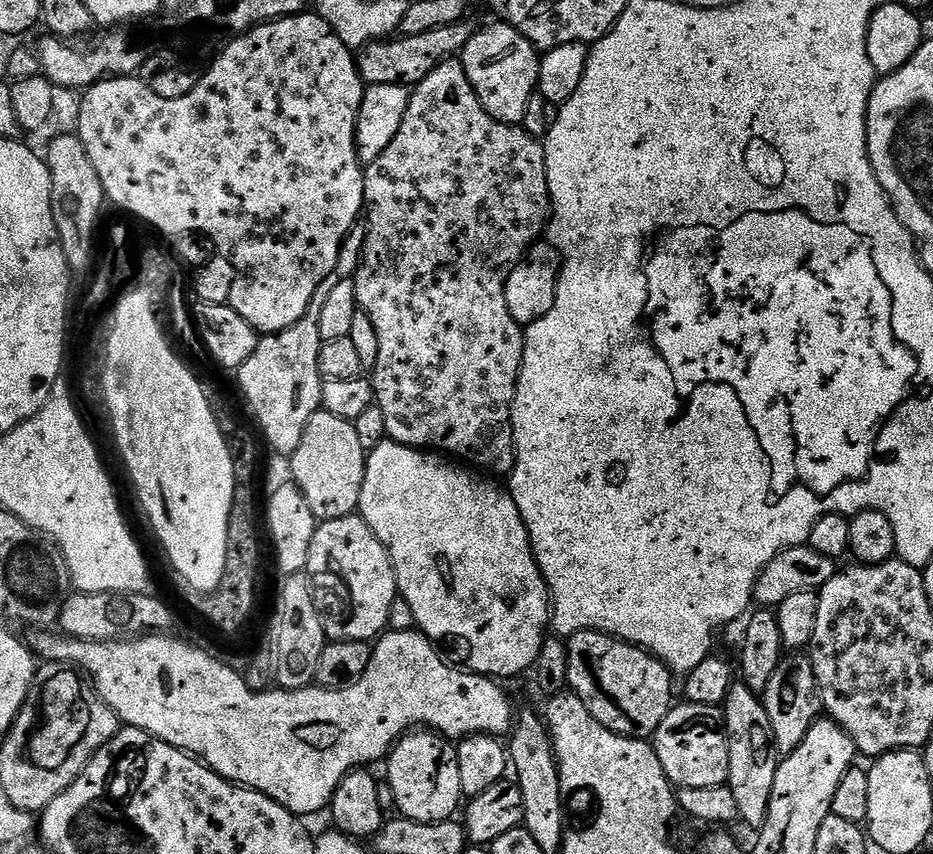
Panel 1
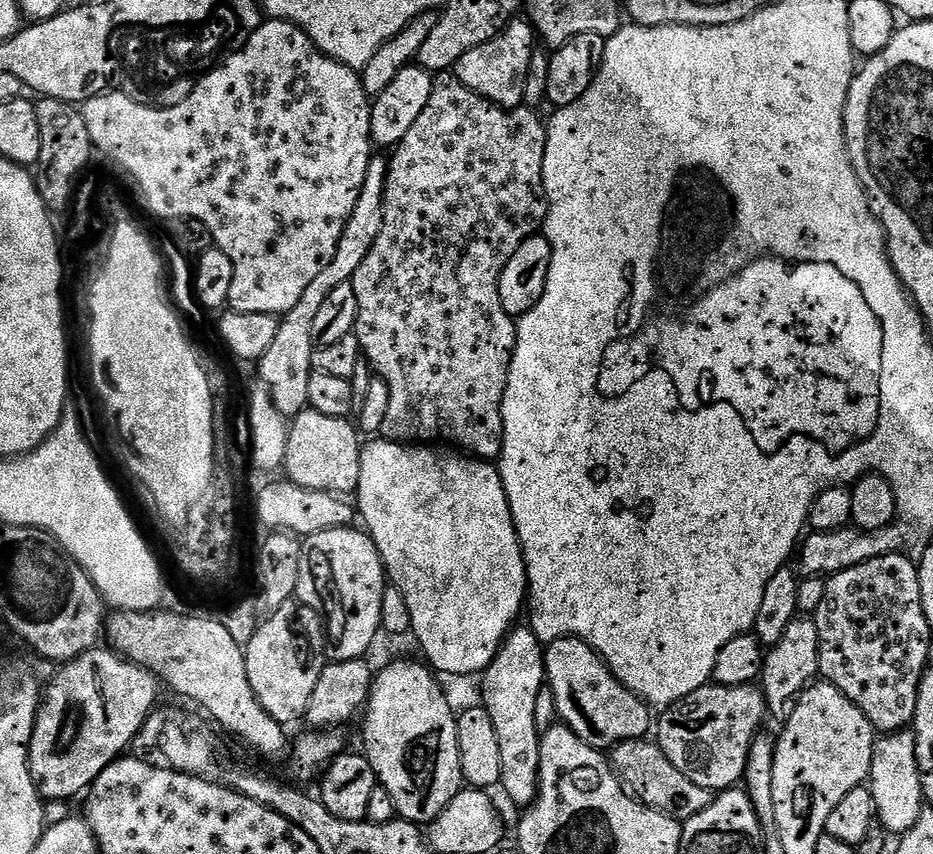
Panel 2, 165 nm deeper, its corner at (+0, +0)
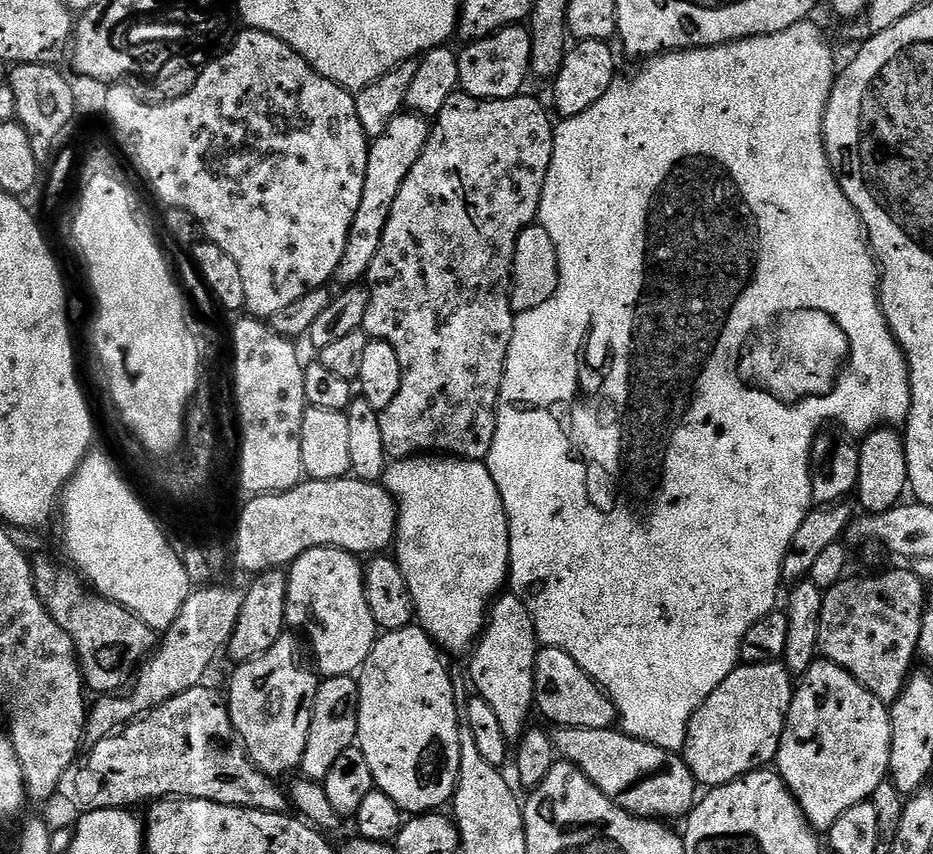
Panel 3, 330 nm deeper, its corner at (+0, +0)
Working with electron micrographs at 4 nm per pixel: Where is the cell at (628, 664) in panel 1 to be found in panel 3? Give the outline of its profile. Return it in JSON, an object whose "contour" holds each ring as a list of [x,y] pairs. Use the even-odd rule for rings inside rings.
{"contour":[[[541,647],[532,667],[534,704],[553,725],[561,728],[610,728],[614,724],[611,701],[574,662],[557,648]]]}

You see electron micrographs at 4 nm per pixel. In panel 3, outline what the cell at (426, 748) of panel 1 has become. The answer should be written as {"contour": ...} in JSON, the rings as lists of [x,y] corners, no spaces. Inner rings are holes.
{"contour":[[[399,628],[384,632],[377,639],[358,673],[356,744],[366,758],[366,766],[370,766],[373,785],[408,814],[427,814],[443,809],[443,804],[445,807],[456,794],[462,728],[456,725],[456,696],[440,656],[441,649],[423,628]]]}

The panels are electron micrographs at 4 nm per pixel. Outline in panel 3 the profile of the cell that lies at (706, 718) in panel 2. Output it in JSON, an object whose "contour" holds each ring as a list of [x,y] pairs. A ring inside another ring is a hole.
{"contour":[[[778,662],[767,664],[741,663],[729,676],[721,682],[702,703],[688,723],[686,742],[682,749],[684,760],[697,785],[711,790],[729,784],[753,771],[756,764],[764,755],[775,753],[780,734],[784,729],[784,718],[788,714],[788,707],[792,701],[794,680],[788,670]]]}

